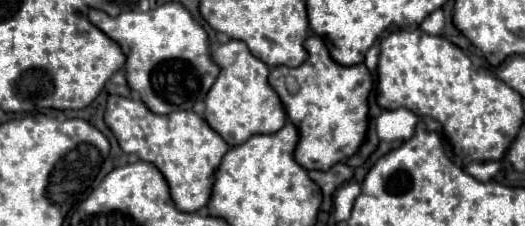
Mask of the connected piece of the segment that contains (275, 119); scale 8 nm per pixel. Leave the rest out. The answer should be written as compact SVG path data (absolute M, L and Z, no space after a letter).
M228 40L212 52L212 62L220 66L220 74L206 94L204 120L216 130L228 146L238 146L254 134L272 134L286 124L286 112L278 94L268 84L268 66L254 58L244 42Z

